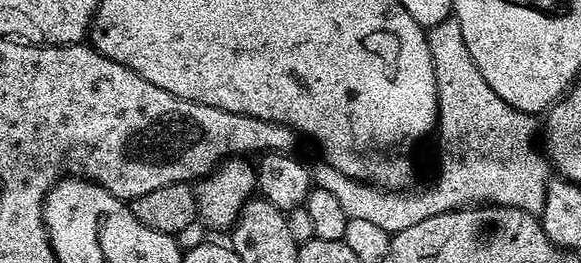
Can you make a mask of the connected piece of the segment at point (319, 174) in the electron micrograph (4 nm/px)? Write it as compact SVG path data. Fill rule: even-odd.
M449 17L427 31L429 53L433 53L433 69L437 77L437 97L439 98L439 118L433 132L439 138L439 180L432 191L415 191L416 189L380 189L361 179L345 177L333 165L322 161L312 162L312 184L326 189L344 207L348 219L370 221L396 235L401 229L409 229L409 225L417 225L417 221L425 221L425 217L437 217L437 213L457 211L472 205L494 205L497 207L516 207L525 213L538 216L545 205L547 184L549 182L549 160L542 150L535 148L537 143L537 123L524 111L513 109L493 89L489 89L489 81L481 77L481 69L477 69L469 48L465 45L465 37L461 37L461 25L454 17Z

